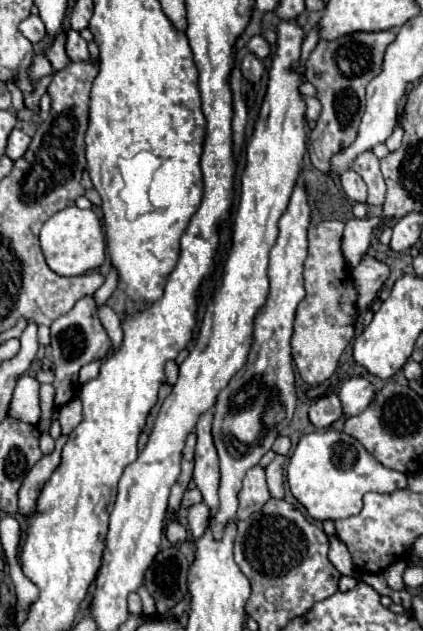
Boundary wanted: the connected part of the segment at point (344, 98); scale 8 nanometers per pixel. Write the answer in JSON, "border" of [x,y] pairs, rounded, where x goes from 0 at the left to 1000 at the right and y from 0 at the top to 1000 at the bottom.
{"border":[[[931,48],[903,51],[832,51],[804,63],[752,63],[747,76],[723,95],[723,127],[738,130],[752,143],[752,158],[761,162],[761,181],[747,193],[747,203],[733,209],[728,241],[738,260],[757,273],[780,269],[780,247],[842,222],[846,197],[856,187],[856,168],[865,158],[865,133],[898,117],[908,82],[917,70],[936,60]]]}

